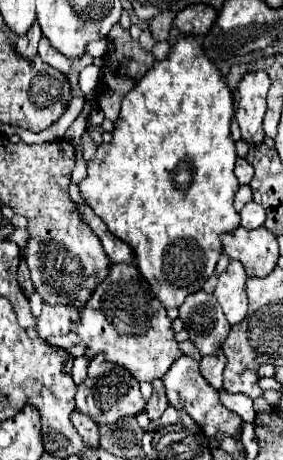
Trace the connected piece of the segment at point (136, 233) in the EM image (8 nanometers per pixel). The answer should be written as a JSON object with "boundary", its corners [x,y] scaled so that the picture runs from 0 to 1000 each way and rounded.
{"boundary":[[[682,76],[640,80],[597,107],[590,124],[555,133],[534,146],[534,154],[519,154],[519,163],[505,172],[491,172],[491,180],[477,180],[477,189],[435,211],[428,246],[420,246],[420,259],[413,259],[406,285],[399,285],[399,307],[350,315],[336,346],[322,346],[322,354],[307,354],[307,385],[279,402],[286,424],[300,428],[314,450],[371,480],[385,502],[477,541],[477,576],[484,576],[484,585],[512,598],[512,607],[534,615],[534,624],[548,633],[548,646],[562,646],[569,659],[590,672],[597,667],[633,667],[654,654],[661,641],[710,628],[710,620],[753,598],[760,576],[767,576],[767,567],[781,559],[781,546],[788,546],[788,533],[781,533],[781,520],[774,520],[781,507],[795,507],[809,498],[837,498],[852,489],[852,472],[823,450],[823,428],[830,428],[830,420],[845,411],[845,393],[830,389],[830,376],[823,376],[830,346],[837,346],[830,311],[823,311],[816,285],[809,285],[823,254],[830,254],[830,202],[795,180],[795,163],[724,120],[717,98]]]}

